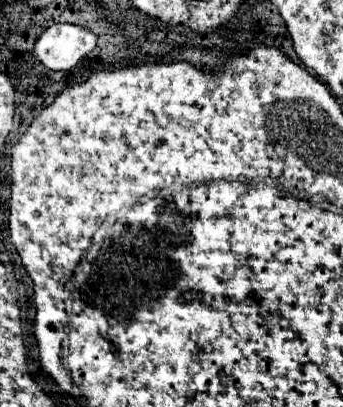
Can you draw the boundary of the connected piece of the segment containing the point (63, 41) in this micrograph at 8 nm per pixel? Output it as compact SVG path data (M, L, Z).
M71 23L47 27L35 41L35 57L51 71L69 71L97 45L97 37Z

